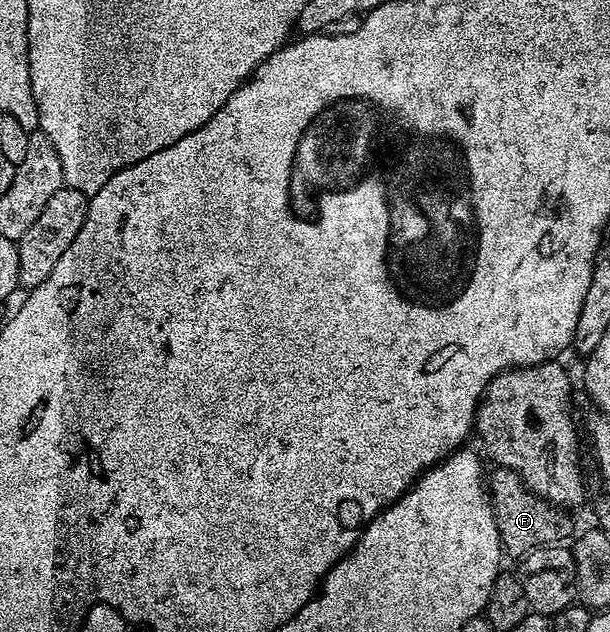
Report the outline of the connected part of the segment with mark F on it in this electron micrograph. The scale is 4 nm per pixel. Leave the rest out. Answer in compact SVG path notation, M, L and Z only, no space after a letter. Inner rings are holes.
M496 467L492 476L487 476L486 490L490 496L492 515L496 518L500 546L515 557L528 555L539 547L558 547L567 544L573 538L572 519L567 510L540 499L525 483L505 467ZM572 535L572 536L571 536Z

